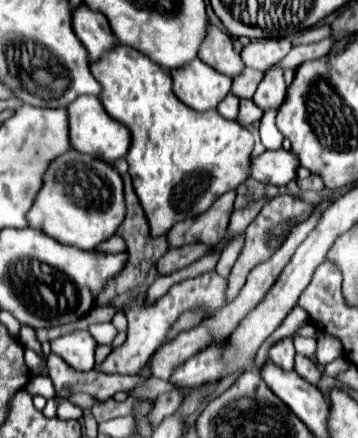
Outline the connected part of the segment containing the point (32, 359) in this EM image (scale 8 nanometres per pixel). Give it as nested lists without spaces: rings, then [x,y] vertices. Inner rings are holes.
[[[25,349],[24,359],[28,369],[35,375],[40,375],[40,366],[42,364],[42,360],[40,357],[31,349]]]

